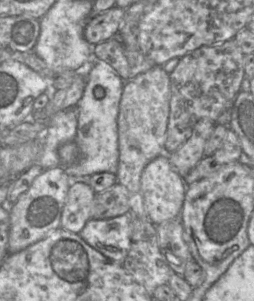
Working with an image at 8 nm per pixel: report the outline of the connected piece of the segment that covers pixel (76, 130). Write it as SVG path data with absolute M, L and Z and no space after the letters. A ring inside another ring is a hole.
M96 59L92 63L86 78L84 93L78 104L74 108L58 111L47 121L43 152L36 163L43 169L60 166L59 146L75 140L80 151L79 159L70 167L64 168L70 177L91 176L100 172L116 174L119 161L117 119L124 83L125 81L112 66ZM98 86L105 92L102 99L96 99L93 93Z

